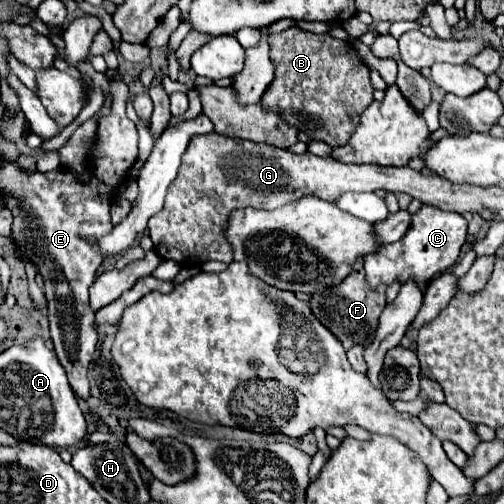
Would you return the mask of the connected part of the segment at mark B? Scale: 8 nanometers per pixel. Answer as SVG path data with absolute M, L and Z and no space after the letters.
M300 27L272 35L270 47L276 77L266 89L262 103L316 141L324 141L330 147L342 147L348 143L358 127L360 115L372 103L374 93L370 69L360 61L358 53L346 41L328 33L308 33Z

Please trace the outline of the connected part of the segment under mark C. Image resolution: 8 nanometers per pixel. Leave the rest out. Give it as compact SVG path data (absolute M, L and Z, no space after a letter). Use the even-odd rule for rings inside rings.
M422 205L422 209L412 217L412 227L404 235L402 241L382 245L378 253L364 257L364 269L366 269L366 281L372 289L378 285L390 287L392 283L406 283L414 281L418 287L424 287L428 281L432 281L436 275L450 269L460 249L466 241L466 219L460 213L452 211L440 211L432 205Z

